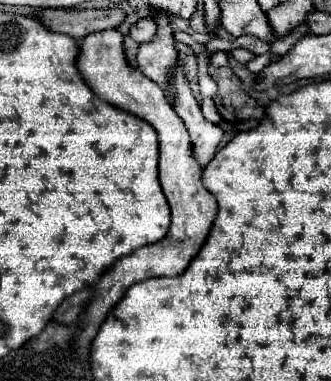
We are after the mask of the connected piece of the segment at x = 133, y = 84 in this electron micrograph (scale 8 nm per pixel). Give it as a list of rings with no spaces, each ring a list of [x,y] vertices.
[[[115,28],[93,32],[79,44],[79,58],[77,70],[81,72],[87,86],[105,102],[113,104],[119,110],[125,110],[145,122],[149,122],[157,136],[159,136],[159,180],[165,192],[165,198],[171,206],[171,226],[169,234],[155,242],[147,244],[121,260],[117,260],[99,280],[95,288],[95,296],[87,306],[81,334],[77,336],[77,352],[87,354],[91,340],[95,338],[101,322],[105,320],[107,312],[123,298],[129,286],[143,282],[147,278],[161,278],[167,274],[179,276],[187,266],[189,260],[199,252],[201,244],[205,242],[209,228],[217,216],[217,200],[215,196],[203,186],[203,168],[193,156],[193,144],[189,140],[189,132],[185,122],[177,116],[171,102],[167,100],[163,88],[151,82],[139,68],[131,68],[123,50],[123,34]]]

